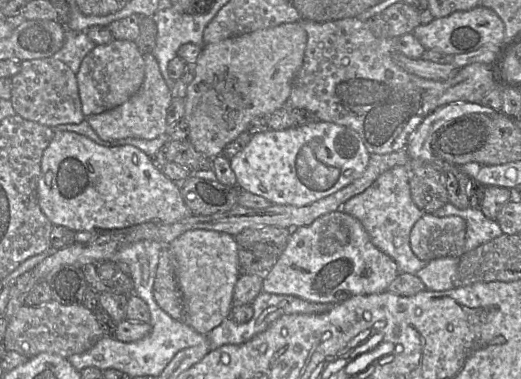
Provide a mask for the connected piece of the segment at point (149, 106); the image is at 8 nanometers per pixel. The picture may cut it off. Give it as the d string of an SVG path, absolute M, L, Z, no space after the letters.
M153 54L143 55L145 75L138 91L124 103L86 118L93 130L103 140L113 141L130 137L151 140L168 133L167 111L173 98L171 90L163 78Z

